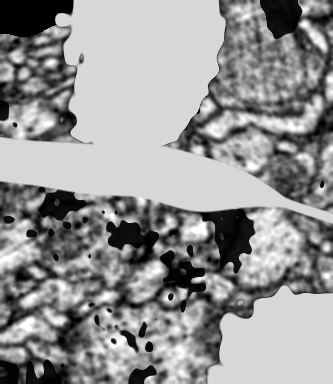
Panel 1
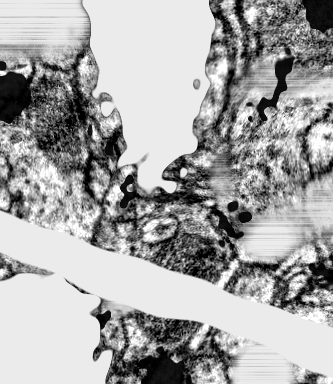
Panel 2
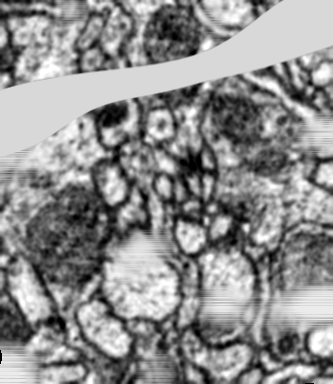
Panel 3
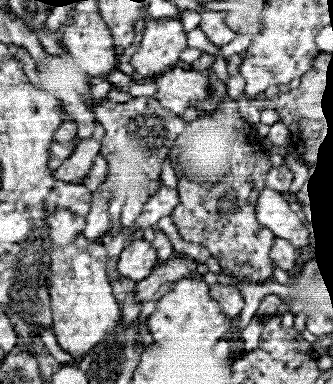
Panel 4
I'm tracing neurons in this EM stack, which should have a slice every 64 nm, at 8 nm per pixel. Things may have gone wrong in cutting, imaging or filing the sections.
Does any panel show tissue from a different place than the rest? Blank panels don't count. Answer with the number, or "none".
none

